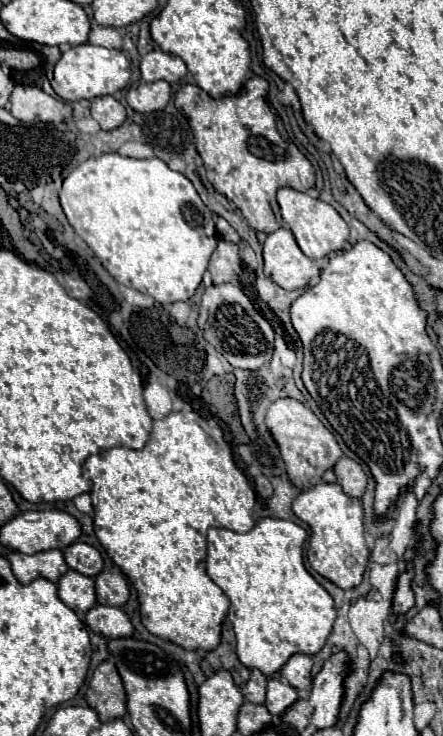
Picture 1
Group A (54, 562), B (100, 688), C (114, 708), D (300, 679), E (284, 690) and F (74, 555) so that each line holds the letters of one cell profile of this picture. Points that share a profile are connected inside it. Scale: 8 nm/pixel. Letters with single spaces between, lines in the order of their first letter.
A
B C
D
E
F

